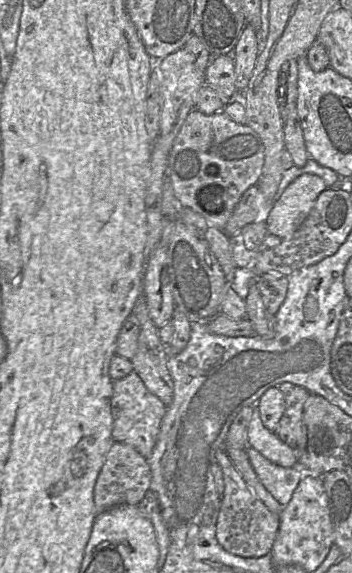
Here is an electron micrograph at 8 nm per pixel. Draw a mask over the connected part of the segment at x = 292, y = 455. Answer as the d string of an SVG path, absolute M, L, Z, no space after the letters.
M257 404L253 405L247 438L247 444L269 461L287 468L297 465L297 452L263 425Z

